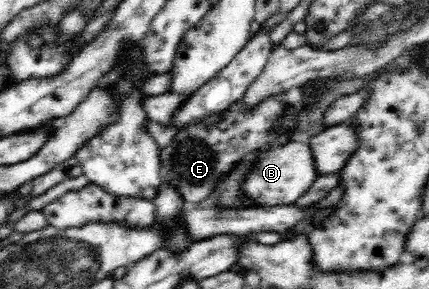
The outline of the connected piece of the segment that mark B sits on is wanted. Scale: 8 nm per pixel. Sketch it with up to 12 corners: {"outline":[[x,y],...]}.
{"outline":[[308,144],[258,150],[247,206],[287,206],[317,177]]}

